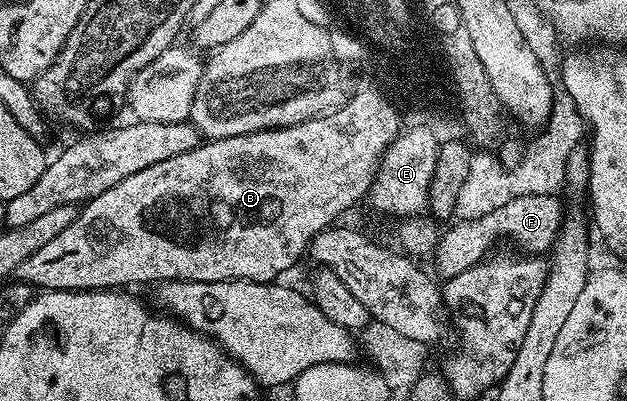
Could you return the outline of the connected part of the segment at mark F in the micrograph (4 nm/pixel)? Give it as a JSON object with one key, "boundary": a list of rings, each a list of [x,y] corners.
{"boundary":[[[558,195],[525,196],[514,198],[511,202],[493,210],[483,217],[469,219],[468,224],[452,223],[447,233],[438,237],[433,260],[439,263],[439,272],[443,278],[450,278],[469,270],[475,264],[483,263],[487,252],[504,236],[516,244],[523,254],[547,254],[555,246],[559,229],[563,227],[565,211]]]}

